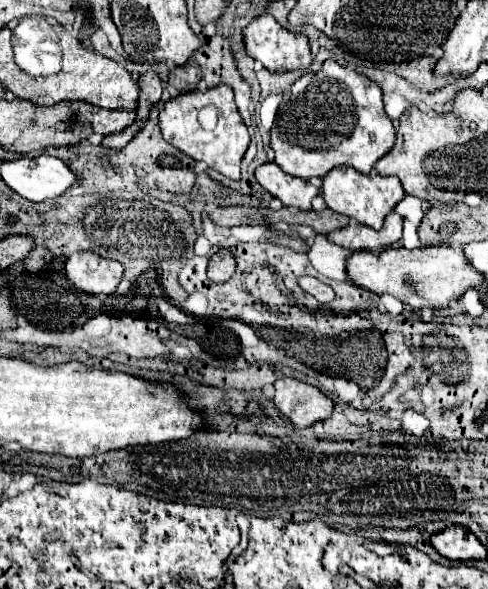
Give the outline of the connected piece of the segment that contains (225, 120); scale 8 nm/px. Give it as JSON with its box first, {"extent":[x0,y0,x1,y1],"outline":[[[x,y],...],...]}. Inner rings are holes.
{"extent":[160,85,250,181],"outline":[[[218,85],[208,89],[206,93],[192,91],[180,93],[178,97],[170,99],[160,113],[160,129],[164,141],[186,153],[196,161],[204,161],[210,169],[240,181],[240,161],[248,149],[250,135],[248,129],[236,109],[234,93],[226,85]],[[212,113],[212,115],[208,115]],[[200,123],[216,123],[212,129],[204,129]]]}

